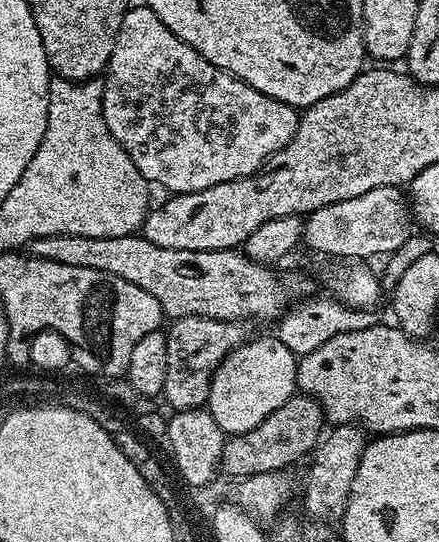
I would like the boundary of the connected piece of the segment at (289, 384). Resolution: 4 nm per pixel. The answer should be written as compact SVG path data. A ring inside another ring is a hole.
M274 335L260 340L248 339L234 348L219 363L219 369L211 379L206 409L228 437L240 436L253 426L261 426L273 410L285 406L298 389L298 364L295 354Z

